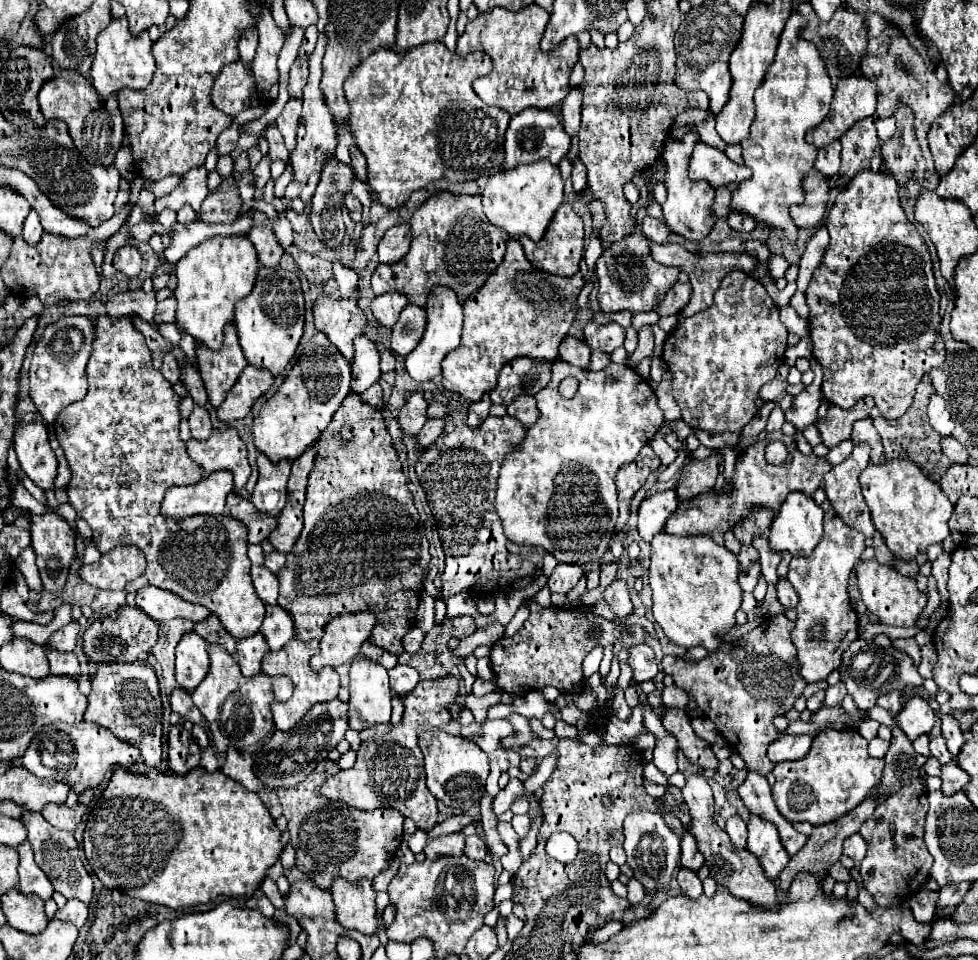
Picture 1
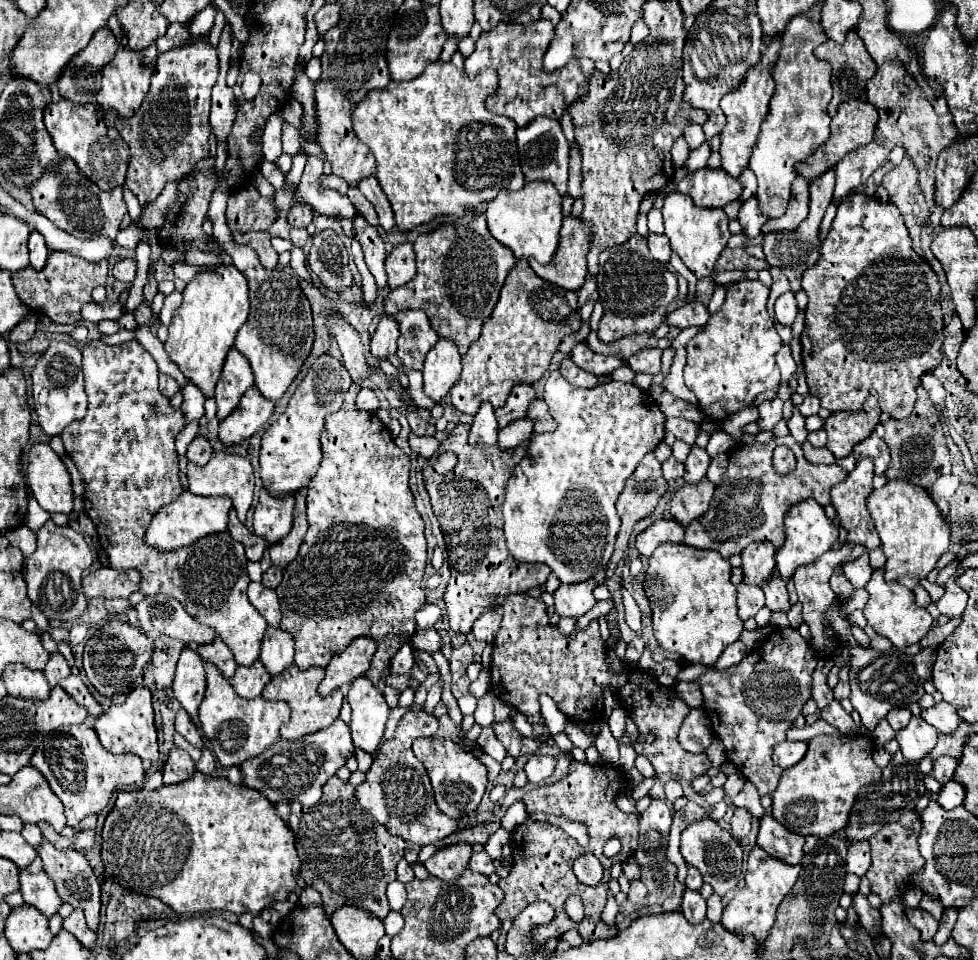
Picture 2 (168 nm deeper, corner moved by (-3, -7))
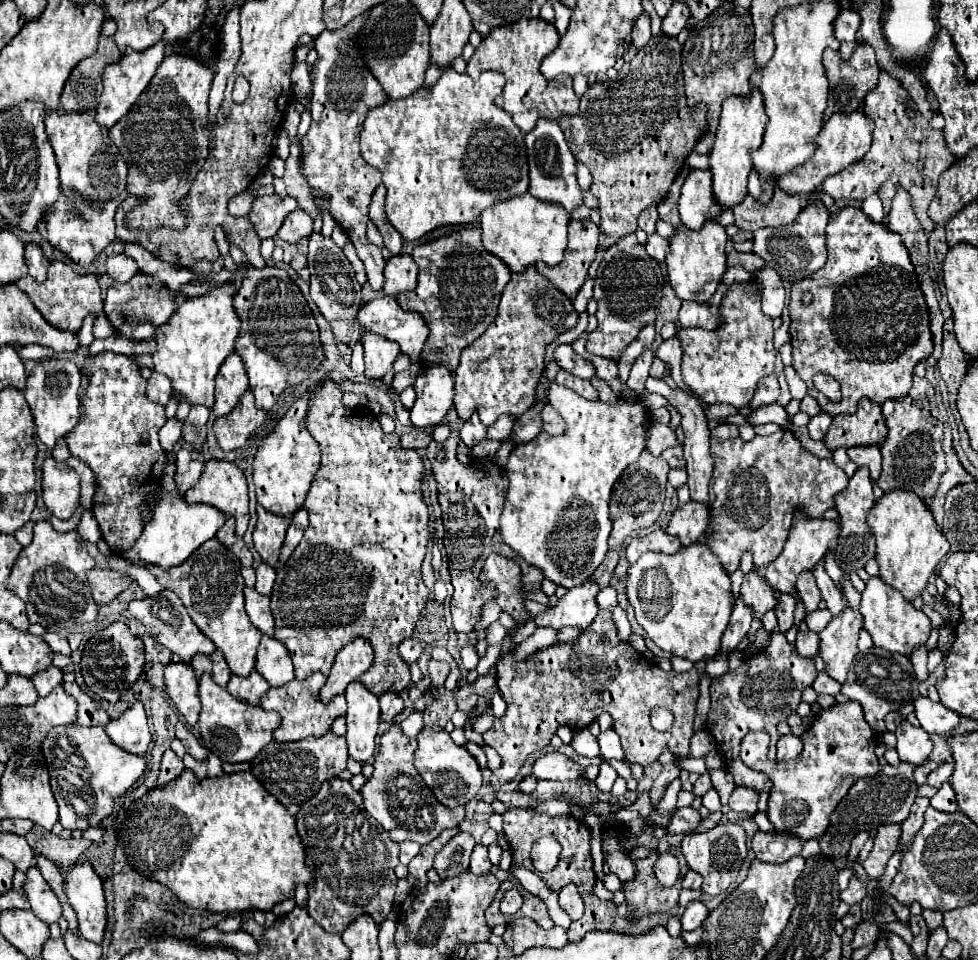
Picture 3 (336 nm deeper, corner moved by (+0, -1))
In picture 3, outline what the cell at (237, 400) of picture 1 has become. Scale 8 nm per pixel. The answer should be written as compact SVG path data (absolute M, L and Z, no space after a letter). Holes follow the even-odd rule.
M247 390L229 414L215 420L213 430L215 430L219 446L225 452L241 448L245 440L253 434L253 430L267 420L267 416L269 414L265 410L257 410L253 402L253 392Z

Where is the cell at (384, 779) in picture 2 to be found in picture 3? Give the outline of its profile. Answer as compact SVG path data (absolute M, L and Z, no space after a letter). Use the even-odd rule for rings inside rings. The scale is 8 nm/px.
M391 724L391 728L381 736L379 750L375 754L375 770L367 784L361 788L365 810L389 832L391 840L403 842L413 840L419 844L429 844L443 830L455 828L463 822L463 810L449 810L433 798L433 792L425 786L423 778L417 774L413 764L413 752L417 748L417 738L405 738L401 734L401 724Z

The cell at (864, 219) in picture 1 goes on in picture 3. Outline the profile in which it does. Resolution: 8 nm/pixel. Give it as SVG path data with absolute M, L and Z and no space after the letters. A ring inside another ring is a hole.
M845 206L831 214L827 224L827 264L811 276L795 282L791 288L791 346L793 346L793 368L799 378L807 384L809 394L829 414L853 414L857 402L867 396L877 404L885 400L901 400L911 390L913 368L917 362L929 358L933 352L933 336L929 330L929 308L921 290L917 272L899 234L893 234L883 222L873 222L863 214L861 208ZM803 294L811 294L811 302L803 304ZM815 374L829 374L841 384L841 400L831 402L813 384Z

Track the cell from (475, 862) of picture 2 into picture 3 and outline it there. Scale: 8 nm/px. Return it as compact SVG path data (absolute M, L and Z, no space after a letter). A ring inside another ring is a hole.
M477 844L475 850L473 850L473 854L471 854L471 866L469 866L469 870L473 874L487 874L487 872L491 872L491 866L493 864L487 858L487 846Z

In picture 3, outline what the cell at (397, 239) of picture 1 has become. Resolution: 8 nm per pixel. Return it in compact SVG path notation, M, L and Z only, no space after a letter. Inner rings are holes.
M397 254L387 258L385 262L385 294L399 294L405 290L413 290L417 286L417 264L409 254Z

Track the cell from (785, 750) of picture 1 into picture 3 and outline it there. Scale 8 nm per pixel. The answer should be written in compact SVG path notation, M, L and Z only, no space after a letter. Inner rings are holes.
M795 734L781 736L777 742L777 760L793 760L801 754L801 750L803 750L803 742L799 736Z

